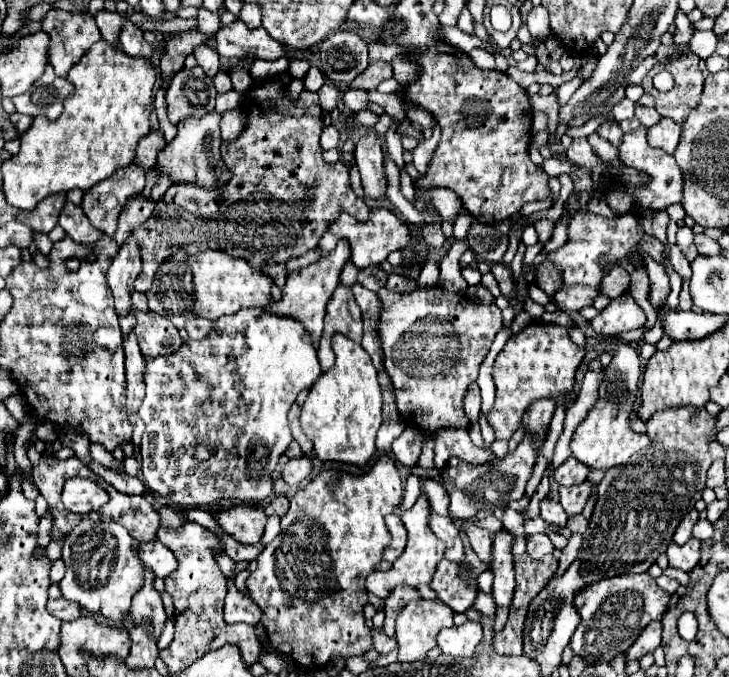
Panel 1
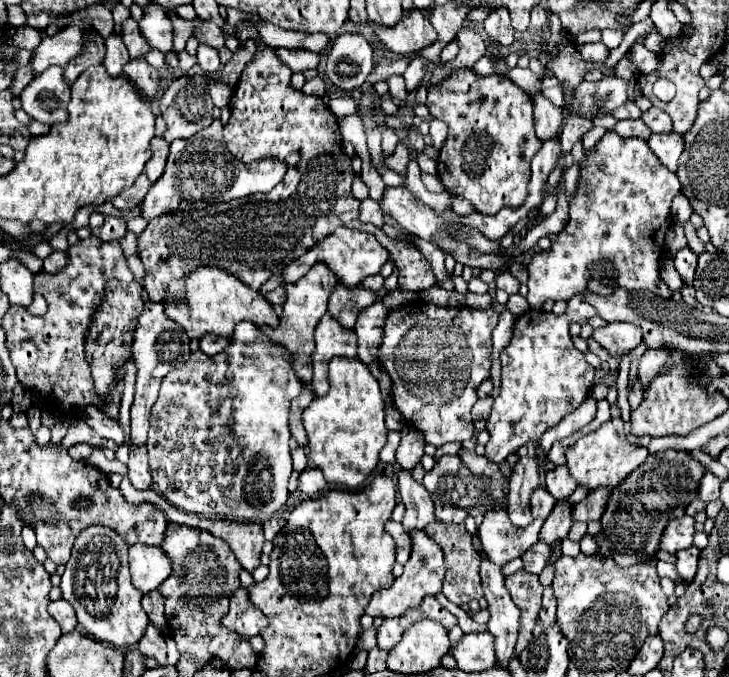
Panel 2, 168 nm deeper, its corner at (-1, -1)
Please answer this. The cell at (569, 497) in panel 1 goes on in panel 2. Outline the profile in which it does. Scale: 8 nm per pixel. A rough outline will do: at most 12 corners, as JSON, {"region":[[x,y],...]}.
{"region":[[558,500],[540,540],[564,540],[572,526],[572,504]]}

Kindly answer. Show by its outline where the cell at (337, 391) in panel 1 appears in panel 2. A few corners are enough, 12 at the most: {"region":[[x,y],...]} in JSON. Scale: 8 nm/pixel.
{"region":[[332,358],[330,390],[302,412],[330,484],[364,484],[388,434],[358,358]]}

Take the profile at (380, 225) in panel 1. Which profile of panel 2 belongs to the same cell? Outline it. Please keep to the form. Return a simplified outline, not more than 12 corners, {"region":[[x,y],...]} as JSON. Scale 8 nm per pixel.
{"region":[[334,230],[294,264],[286,282],[324,260],[336,276],[356,286],[378,274],[388,250],[374,234]]}

